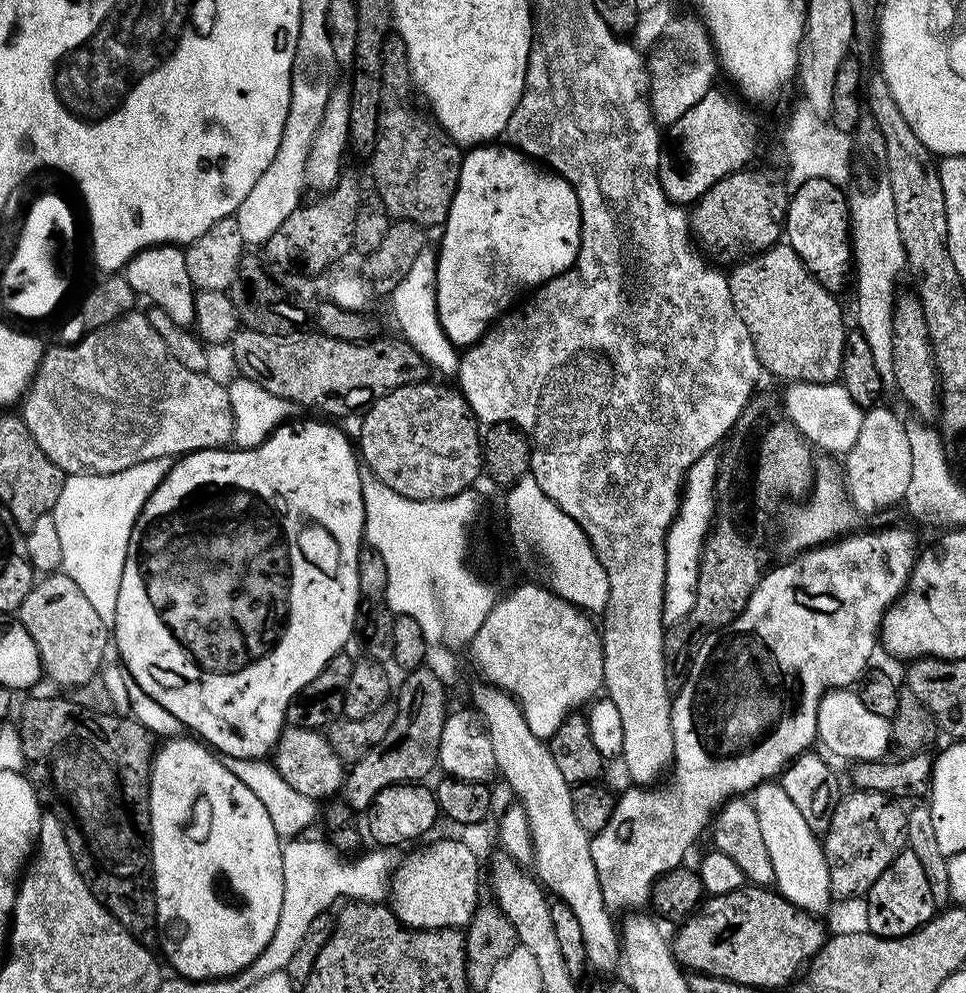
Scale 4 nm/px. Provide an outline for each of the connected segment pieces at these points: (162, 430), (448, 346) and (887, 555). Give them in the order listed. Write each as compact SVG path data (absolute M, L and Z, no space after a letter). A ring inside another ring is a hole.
M133 310L127 316L120 317L119 320L110 322L106 326L96 328L92 332L87 332L77 344L65 344L63 346L49 347L40 359L40 364L36 367L36 373L32 376L32 383L29 384L27 392L22 397L24 412L22 419L28 428L28 433L42 446L42 454L50 458L66 474L88 473L97 476L109 476L115 472L126 470L130 466L138 466L138 462L150 462L154 458L179 458L187 456L190 452L200 452L203 448L218 448L227 445L234 436L234 421L232 418L232 408L228 405L228 393L223 383L211 380L208 374L186 370L177 360L166 350L166 342L158 338L158 330L150 326L147 315Z
M425 250L410 266L410 274L398 282L393 290L390 303L392 312L396 315L396 324L401 328L403 339L432 367L446 375L455 377L460 370L460 356L454 345L448 340L448 335L442 330L438 310L436 309L436 252Z
M880 528L877 532L864 532L861 536L856 535L845 534L835 542L822 544L818 548L809 548L788 558L792 560L778 565L776 569L773 567L771 570L765 571L764 575L760 577L754 594L750 594L744 612L738 614L738 618L731 620L725 628L719 628L716 632L706 636L695 649L690 660L690 667L686 672L688 681L681 686L680 693L675 693L672 701L672 763L670 773L672 772L673 778L676 779L676 785L673 786L672 792L651 792L653 789L648 786L628 786L624 793L619 793L614 806L614 814L610 814L610 822L606 822L606 826L602 826L602 830L591 837L594 870L598 874L600 889L609 909L643 909L640 907L644 903L647 905L652 899L653 884L665 872L681 867L685 863L684 855L687 854L692 839L704 827L704 831L709 827L714 811L719 809L725 800L739 797L741 794L751 793L765 781L771 781L773 778L779 777L797 756L809 751L817 743L818 706L820 700L824 697L824 693L838 688L851 689L860 677L869 671L870 663L868 664L868 659L871 658L872 651L878 648L880 624L884 620L884 615L888 612L888 607L908 587L912 567L916 564L918 547L916 548L915 534L908 528Z

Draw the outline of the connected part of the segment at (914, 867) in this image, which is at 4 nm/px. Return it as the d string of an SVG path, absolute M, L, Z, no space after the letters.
M909 850L898 853L894 862L890 862L890 866L878 874L878 882L870 886L866 897L869 902L868 931L886 938L898 938L918 930L927 920L932 919L938 908L932 901L922 862L917 854Z

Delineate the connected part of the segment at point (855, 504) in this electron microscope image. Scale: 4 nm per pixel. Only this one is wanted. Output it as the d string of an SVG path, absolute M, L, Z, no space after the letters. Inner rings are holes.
M872 406L864 412L864 421L858 430L858 440L854 446L843 457L844 476L843 483L852 507L857 513L876 512L879 508L888 508L891 504L900 504L906 494L906 486L910 486L910 470L912 469L912 459L910 458L910 442L908 441L908 429L905 421L899 420L888 408Z

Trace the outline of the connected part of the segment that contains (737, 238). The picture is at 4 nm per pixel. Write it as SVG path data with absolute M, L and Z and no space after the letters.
M737 170L714 182L714 186L710 186L710 190L706 190L706 194L691 205L690 231L695 243L709 257L736 262L745 253L764 252L781 239L789 189L784 189L783 182L768 172L752 171Z

